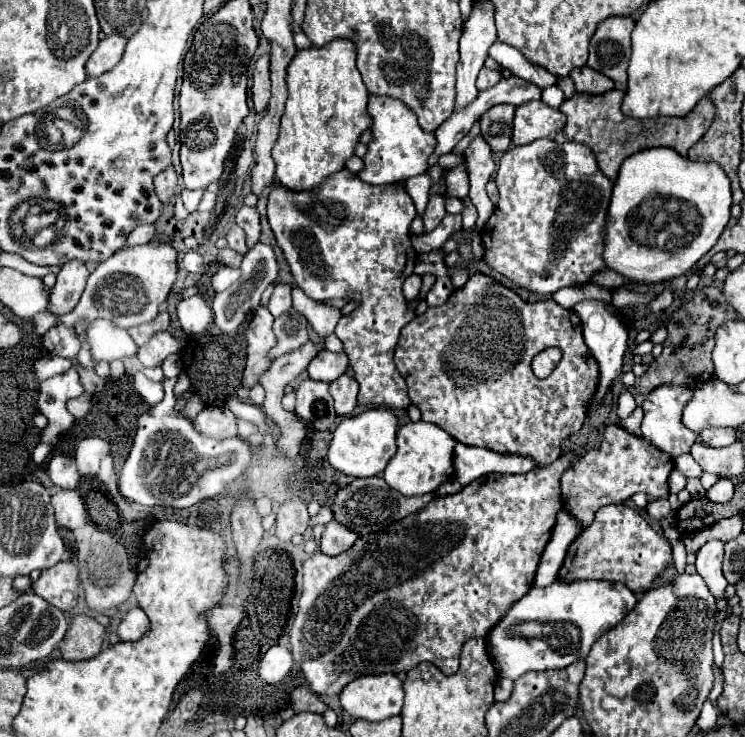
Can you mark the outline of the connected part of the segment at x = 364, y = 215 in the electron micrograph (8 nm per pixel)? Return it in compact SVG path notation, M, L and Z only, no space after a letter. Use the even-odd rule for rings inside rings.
M347 168L339 170L339 174L331 174L331 178L327 178L319 190L289 192L281 186L273 186L269 194L267 218L291 268L295 284L299 284L299 288L313 300L345 298L359 304L349 316L339 320L335 334L343 342L343 350L349 356L355 380L359 382L357 400L365 408L409 408L411 404L407 398L407 384L395 368L393 350L397 346L401 328L415 318L415 312L409 308L401 292L405 278L413 274L417 262L417 252L411 244L409 232L415 216L415 206L405 190L405 182L375 186L363 182L359 174Z

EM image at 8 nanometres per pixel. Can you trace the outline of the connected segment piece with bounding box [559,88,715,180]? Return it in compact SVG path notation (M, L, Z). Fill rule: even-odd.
M613 88L599 96L577 92L559 106L559 110L567 116L567 124L563 128L565 138L587 144L595 152L597 164L603 170L603 174L607 174L609 180L617 178L619 166L627 156L631 156L639 150L645 150L645 148L669 146L669 148L677 150L681 156L687 156L687 150L705 134L705 130L711 126L711 122L715 118L715 106L709 96L701 98L697 108L691 110L687 116L681 116L681 118L661 116L661 118L653 118L653 120L627 118L621 112L621 102L623 102L623 90Z

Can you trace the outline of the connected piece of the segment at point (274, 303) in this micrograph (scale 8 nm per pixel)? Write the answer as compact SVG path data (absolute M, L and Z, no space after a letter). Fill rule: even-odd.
M277 284L273 294L271 294L267 308L275 318L281 316L287 308L291 308L291 286L289 284Z

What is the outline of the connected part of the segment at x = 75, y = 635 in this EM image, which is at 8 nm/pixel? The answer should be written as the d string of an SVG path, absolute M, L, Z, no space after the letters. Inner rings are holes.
M75 616L61 642L61 656L65 660L89 660L101 652L105 628L91 616Z

